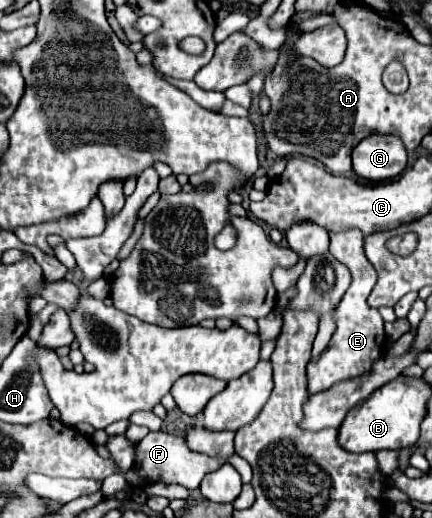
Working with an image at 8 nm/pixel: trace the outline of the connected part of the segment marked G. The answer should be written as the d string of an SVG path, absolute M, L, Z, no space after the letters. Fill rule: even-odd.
M370 135L354 147L354 173L368 181L386 181L406 167L406 149L396 135Z

